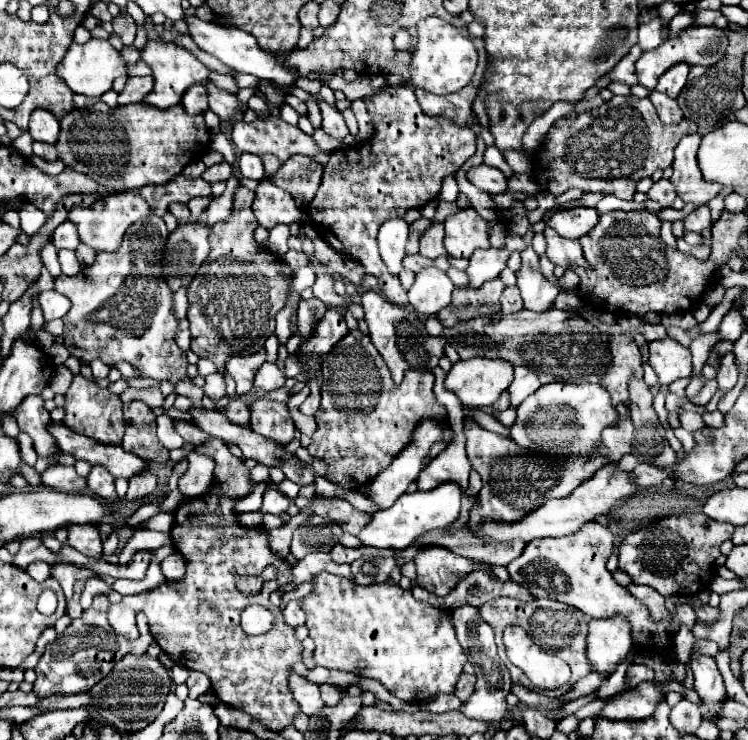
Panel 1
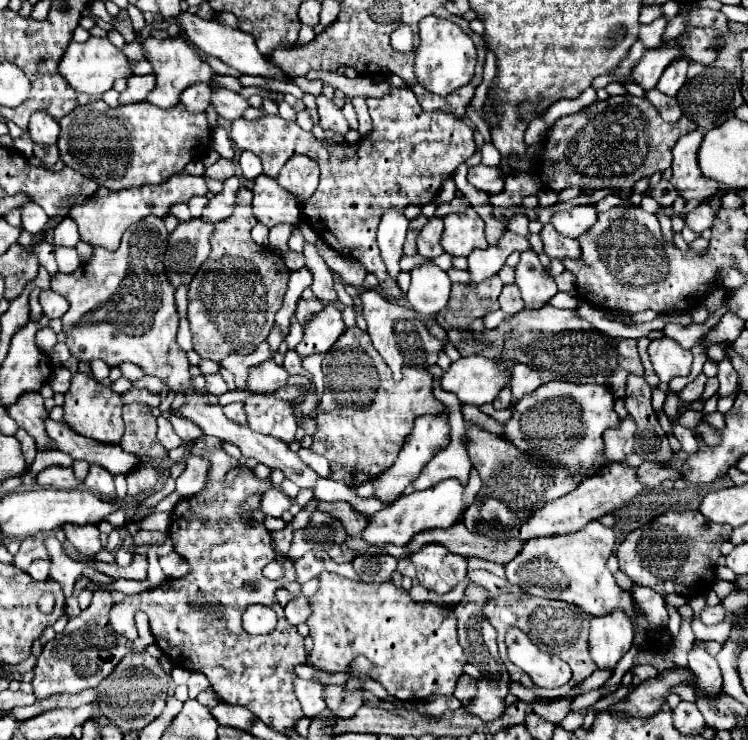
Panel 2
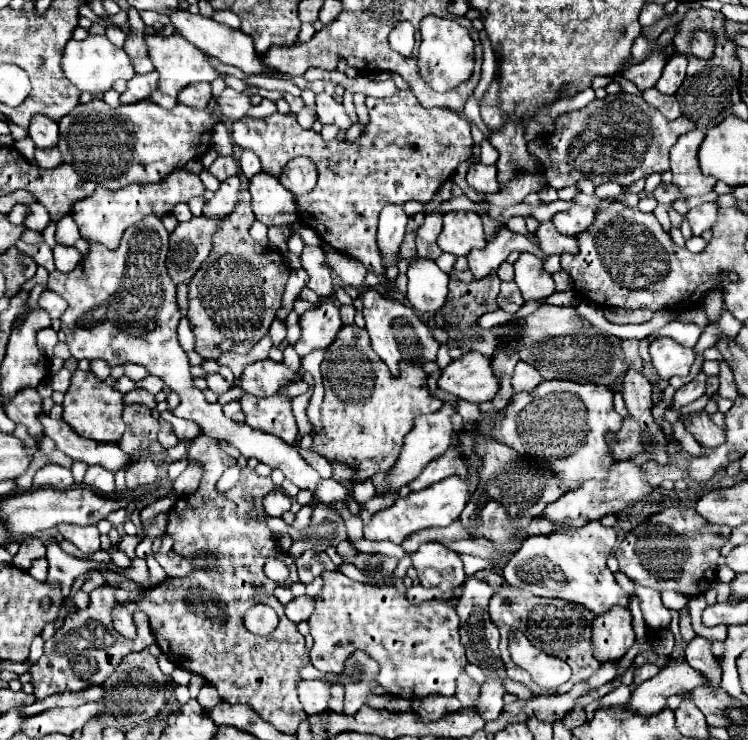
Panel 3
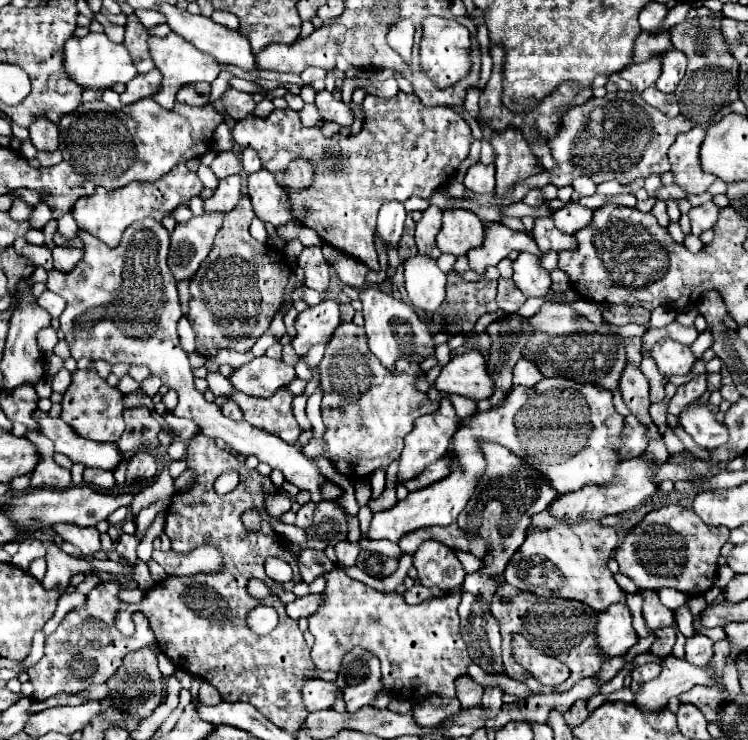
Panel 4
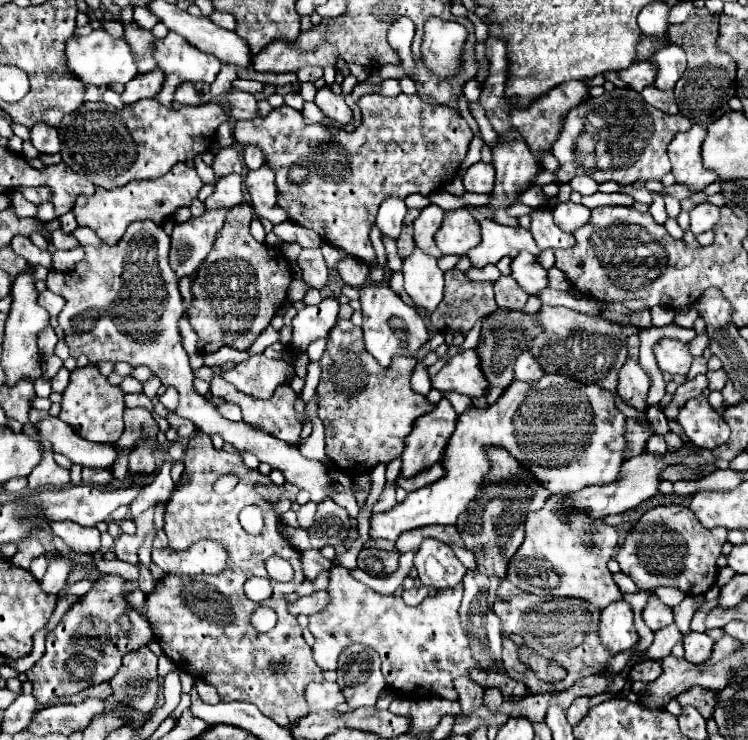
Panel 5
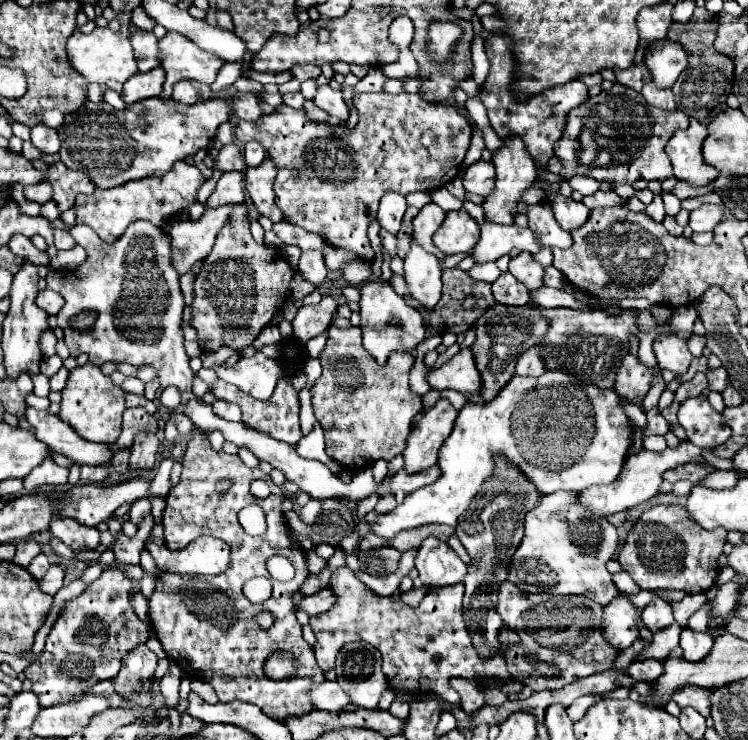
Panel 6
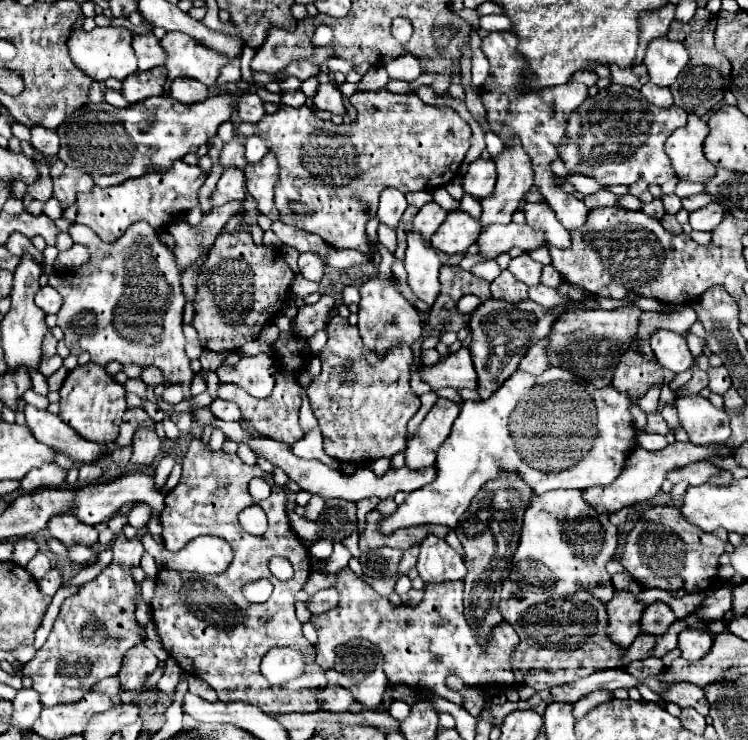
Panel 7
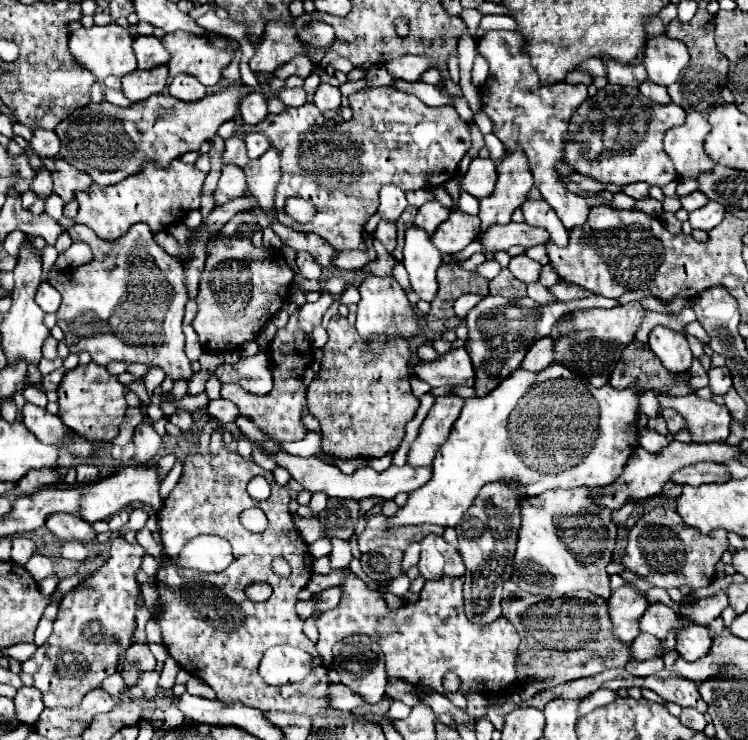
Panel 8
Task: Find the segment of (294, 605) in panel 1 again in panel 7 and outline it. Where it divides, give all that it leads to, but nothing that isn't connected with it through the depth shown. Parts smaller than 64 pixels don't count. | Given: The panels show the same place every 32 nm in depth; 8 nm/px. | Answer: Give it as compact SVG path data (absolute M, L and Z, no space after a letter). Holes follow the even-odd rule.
M328 588L328 590L320 590L316 592L314 596L310 596L304 604L306 608L312 612L312 614L322 614L330 608L336 606L336 600L338 600L338 592L334 588Z

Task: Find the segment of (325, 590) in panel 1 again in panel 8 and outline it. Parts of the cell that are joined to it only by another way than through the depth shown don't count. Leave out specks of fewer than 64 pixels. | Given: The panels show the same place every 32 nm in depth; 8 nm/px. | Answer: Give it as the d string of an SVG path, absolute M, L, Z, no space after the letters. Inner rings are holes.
M350 570L342 584L342 600L334 610L322 612L316 618L318 626L318 663L326 668L334 663L332 647L354 634L370 636L380 644L386 658L388 678L404 680L416 688L426 688L446 696L458 708L466 708L464 692L480 690L482 694L502 694L518 686L516 678L516 650L520 636L512 622L498 618L490 626L476 626L464 616L462 580L434 580L426 582L422 596L416 604L404 604L398 610L390 610L382 594L372 590ZM446 672L456 672L462 680L458 692L446 692L442 678Z

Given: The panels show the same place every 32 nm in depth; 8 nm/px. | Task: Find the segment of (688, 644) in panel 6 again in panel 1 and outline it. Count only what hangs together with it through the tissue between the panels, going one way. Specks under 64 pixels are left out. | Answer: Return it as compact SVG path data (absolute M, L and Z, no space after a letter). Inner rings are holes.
M692 654L692 662L690 662L696 682L694 688L700 696L700 700L704 700L704 704L710 710L712 718L720 716L722 710L722 702L728 698L726 688L724 688L724 680L722 674L716 666L716 660L710 656L702 656L702 654Z

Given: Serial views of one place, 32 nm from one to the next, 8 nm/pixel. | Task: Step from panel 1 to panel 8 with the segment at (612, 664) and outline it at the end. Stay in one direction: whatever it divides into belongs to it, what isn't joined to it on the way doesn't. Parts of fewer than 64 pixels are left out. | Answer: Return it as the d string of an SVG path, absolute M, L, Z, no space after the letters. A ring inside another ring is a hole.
M622 586L614 590L612 598L608 600L612 634L624 644L630 644L640 634L638 624L646 608L648 608L648 602L642 592L632 590L630 586Z

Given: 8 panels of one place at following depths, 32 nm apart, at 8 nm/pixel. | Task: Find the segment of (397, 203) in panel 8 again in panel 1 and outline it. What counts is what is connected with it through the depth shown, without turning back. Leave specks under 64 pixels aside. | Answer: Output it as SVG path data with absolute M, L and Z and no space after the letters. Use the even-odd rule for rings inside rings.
M390 218L380 226L378 244L380 256L392 274L402 270L402 260L406 256L406 240L408 240L408 224L404 220Z

